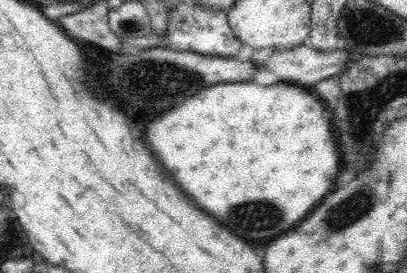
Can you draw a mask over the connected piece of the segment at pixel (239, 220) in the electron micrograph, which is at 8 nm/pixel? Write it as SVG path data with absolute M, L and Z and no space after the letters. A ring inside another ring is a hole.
M244 81L240 83L213 84L204 87L201 94L193 94L176 103L174 108L166 110L168 114L164 114L160 120L152 120L148 124L148 132L146 132L146 144L148 148L156 152L156 156L160 156L162 164L172 170L172 180L194 200L194 204L208 212L210 216L214 216L216 220L224 222L226 220L226 228L232 230L234 234L238 234L242 240L250 244L253 248L259 248L265 251L266 246L272 240L275 240L278 234L288 232L290 228L294 228L300 220L304 220L316 206L318 206L326 195L334 188L334 180L338 176L340 170L341 152L336 146L334 140L334 126L332 124L332 111L328 110L316 94L310 91L310 88L300 84L288 84L287 82L275 83L273 85L260 85L252 81Z

